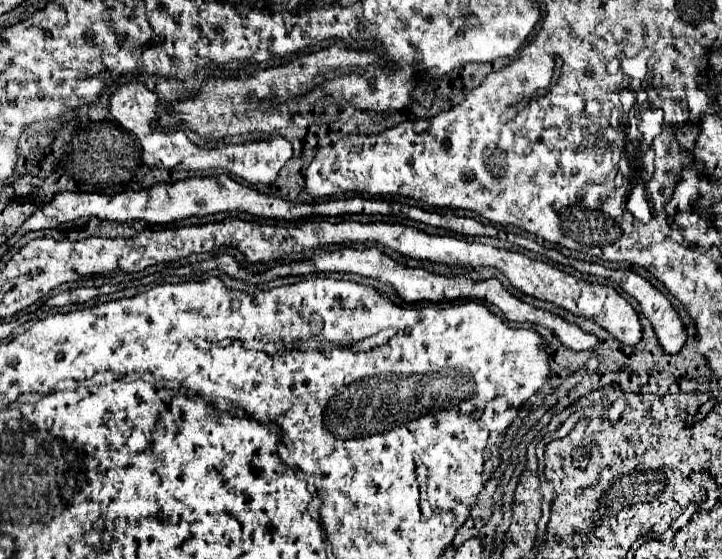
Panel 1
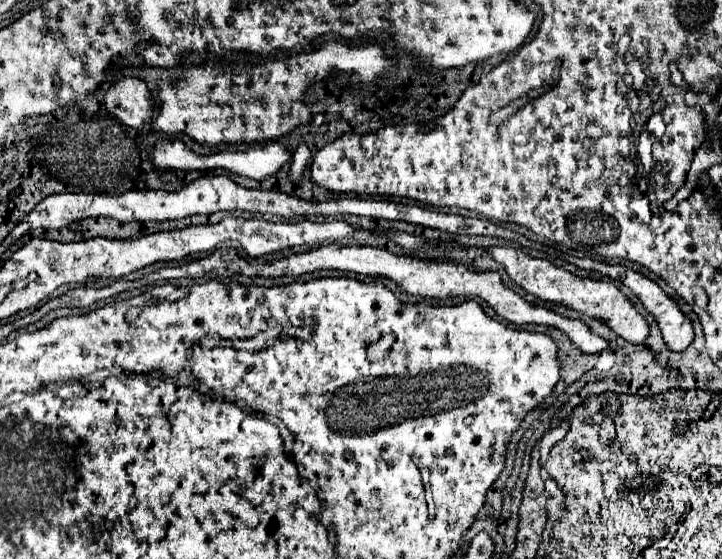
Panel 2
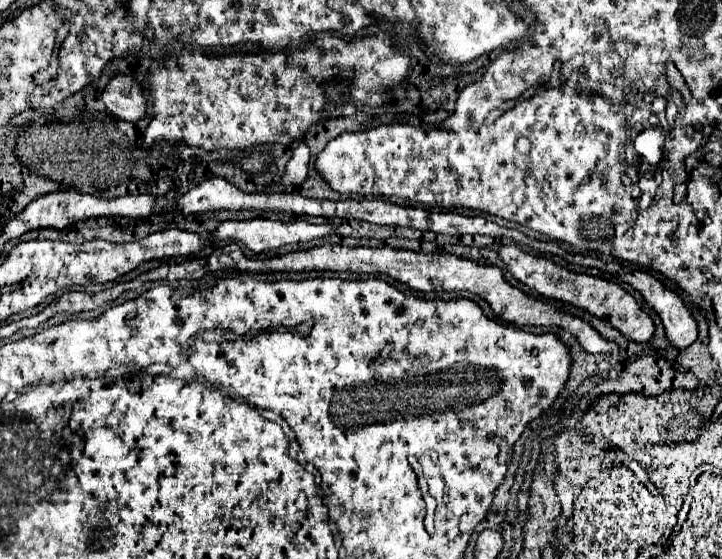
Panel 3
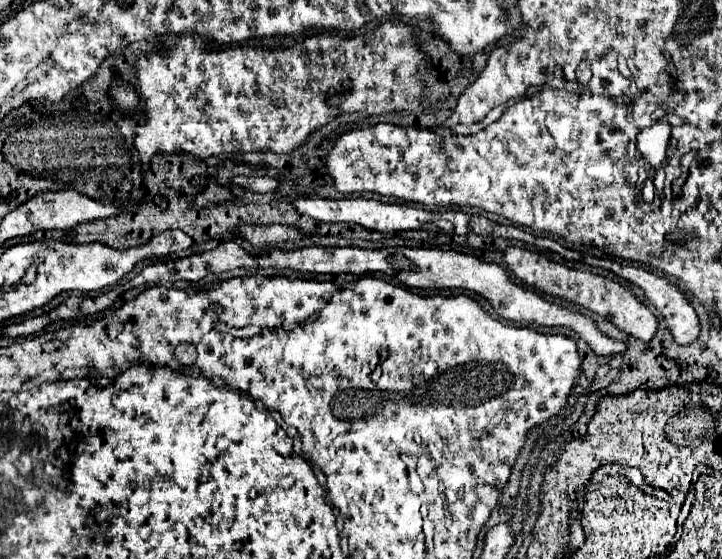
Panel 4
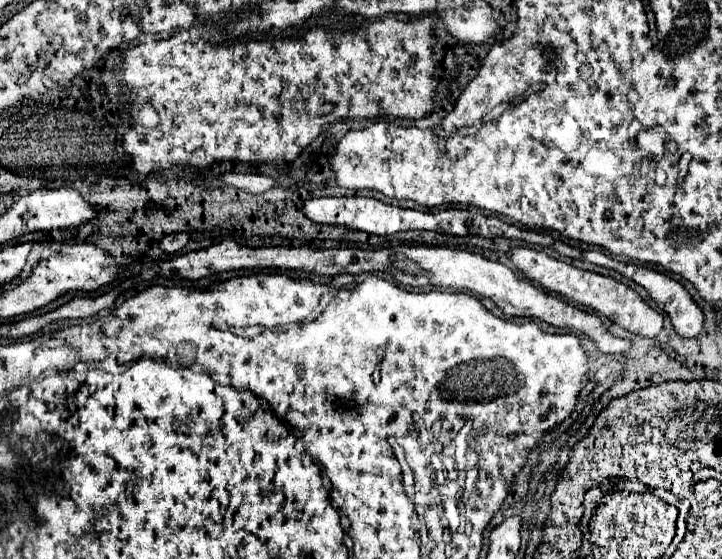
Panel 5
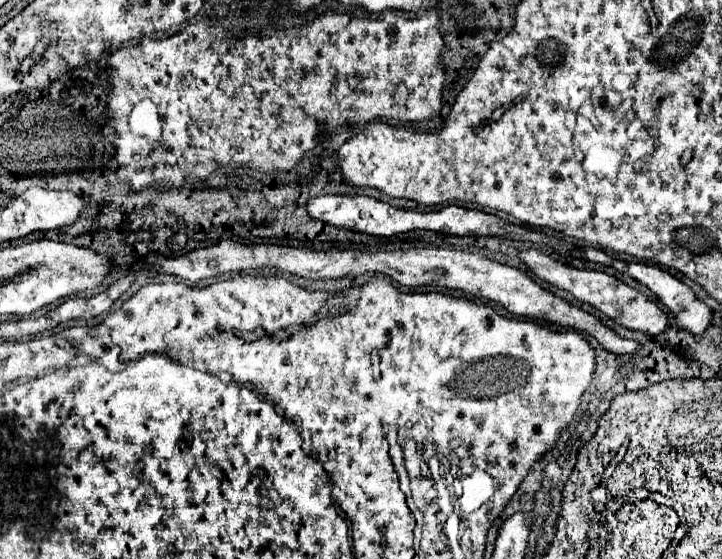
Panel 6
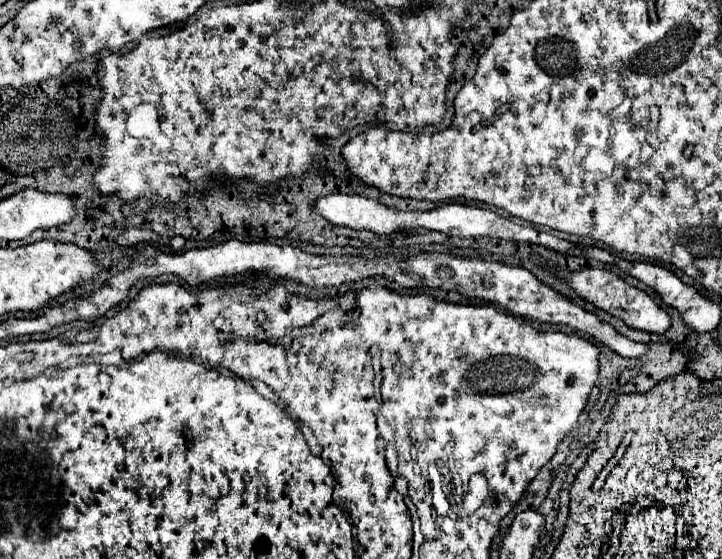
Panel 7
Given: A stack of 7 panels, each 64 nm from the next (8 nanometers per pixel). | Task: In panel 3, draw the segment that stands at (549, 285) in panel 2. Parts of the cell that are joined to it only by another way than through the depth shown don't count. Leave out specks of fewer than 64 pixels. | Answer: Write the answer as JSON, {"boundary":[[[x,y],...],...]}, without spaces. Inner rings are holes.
{"boundary":[[[502,246],[498,250],[498,256],[500,256],[500,260],[506,264],[506,268],[512,272],[512,276],[518,282],[522,282],[530,290],[538,292],[540,296],[544,296],[548,300],[562,300],[562,302],[568,302],[568,304],[572,304],[576,308],[582,308],[582,310],[590,312],[592,316],[610,322],[628,340],[648,342],[652,338],[652,334],[654,334],[654,322],[640,308],[640,304],[634,300],[634,296],[630,296],[618,284],[614,284],[610,280],[604,280],[604,278],[588,276],[588,274],[568,272],[566,268],[562,268],[562,266],[554,264],[554,262],[548,262],[544,258],[532,256],[532,254],[524,252],[524,250],[520,250],[518,246]]]}

